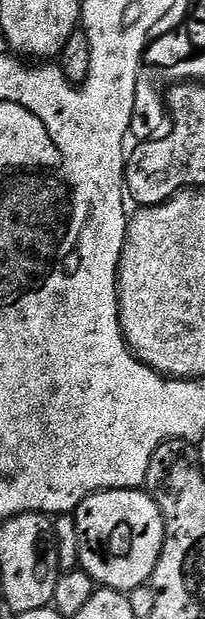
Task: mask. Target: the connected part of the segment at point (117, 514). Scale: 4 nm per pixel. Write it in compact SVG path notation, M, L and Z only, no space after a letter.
M132 488L97 492L79 505L75 519L79 530L80 571L91 574L98 586L128 594L152 581L165 541L165 519L148 492Z

